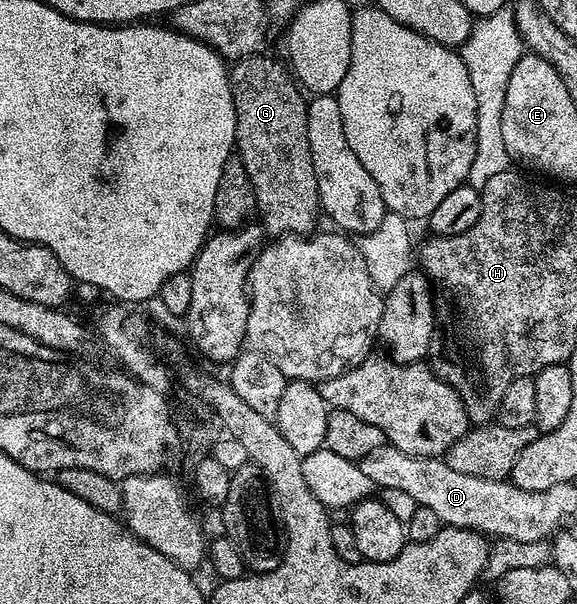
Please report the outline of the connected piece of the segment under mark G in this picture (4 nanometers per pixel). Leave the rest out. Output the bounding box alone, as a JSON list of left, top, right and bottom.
[230,54,321,237]

